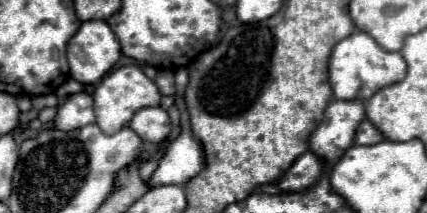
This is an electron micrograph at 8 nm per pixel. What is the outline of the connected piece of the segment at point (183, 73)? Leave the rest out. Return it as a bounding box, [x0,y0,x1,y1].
[149,67,203,187]

